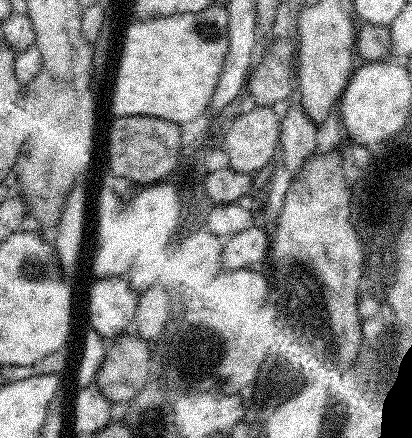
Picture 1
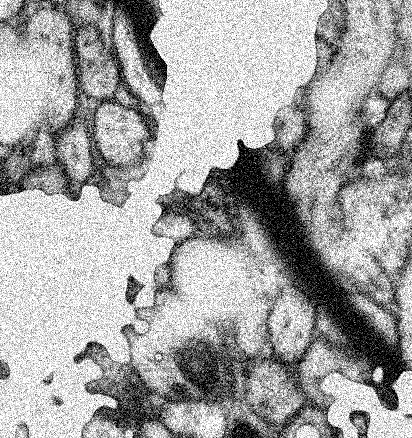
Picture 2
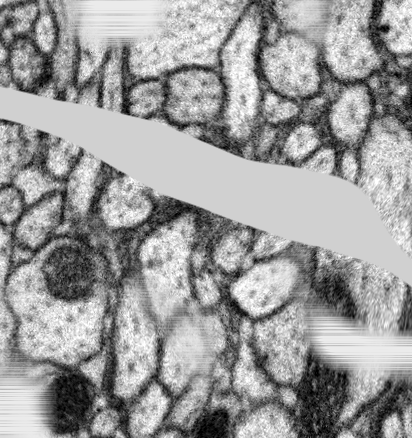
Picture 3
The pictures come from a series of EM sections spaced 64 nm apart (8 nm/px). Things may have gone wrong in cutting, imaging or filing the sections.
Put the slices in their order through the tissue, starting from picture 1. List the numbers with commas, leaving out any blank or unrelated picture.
1, 2, 3

